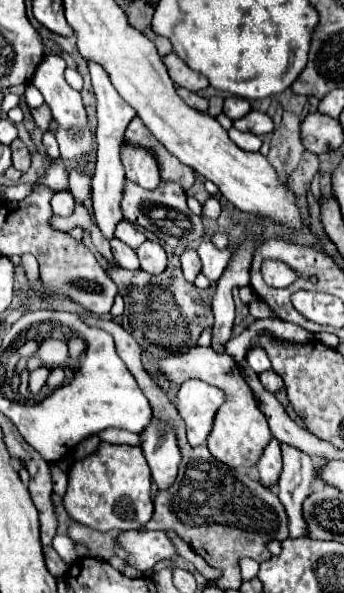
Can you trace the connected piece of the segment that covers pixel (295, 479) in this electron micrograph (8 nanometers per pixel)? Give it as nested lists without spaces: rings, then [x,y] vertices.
[[[281,444],[281,452],[283,452],[283,470],[277,482],[277,496],[287,510],[289,537],[299,538],[305,534],[301,504],[309,496],[315,482],[313,460],[309,454],[289,444]]]

